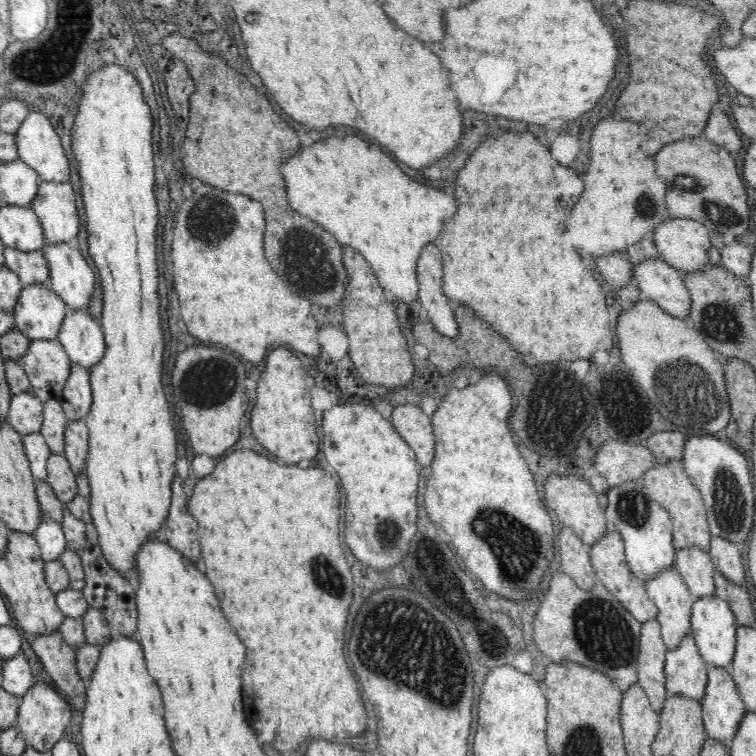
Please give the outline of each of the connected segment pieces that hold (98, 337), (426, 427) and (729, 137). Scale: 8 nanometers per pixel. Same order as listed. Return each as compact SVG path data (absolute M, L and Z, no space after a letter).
M68 309L61 322L57 338L71 363L87 369L96 366L106 352L101 323L96 322L87 311Z
M408 404L394 406L391 423L415 452L418 464L430 466L434 460L435 440L430 415L422 408Z
M714 110L712 114L710 113L702 136L722 146L728 152L733 152L733 154L740 152L744 148L740 136L736 132L735 124L730 122L730 118L720 110Z

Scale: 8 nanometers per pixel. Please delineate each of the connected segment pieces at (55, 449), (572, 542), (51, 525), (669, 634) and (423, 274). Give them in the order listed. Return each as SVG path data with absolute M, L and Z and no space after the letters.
M48 399L43 402L43 421L40 431L51 453L63 454L65 447L63 432L67 421L60 399Z
M565 525L557 538L560 549L560 570L574 579L580 588L590 590L599 581L589 559L589 547Z
M42 514L40 524L32 535L39 544L41 557L44 561L59 559L62 551L67 548L67 540L61 524L44 514Z
M674 566L666 568L658 576L646 580L645 587L646 594L658 608L656 619L661 626L663 643L667 646L667 650L674 650L674 648L680 646L682 638L691 632L690 616L692 614L692 604L697 598L689 591L688 585Z
M435 242L420 252L416 272L418 300L426 308L431 324L440 334L454 338L458 334L458 324L454 319L454 306L442 292L442 255Z

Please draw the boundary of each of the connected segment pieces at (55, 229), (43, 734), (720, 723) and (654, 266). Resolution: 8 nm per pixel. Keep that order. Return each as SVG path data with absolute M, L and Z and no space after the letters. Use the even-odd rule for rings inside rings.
M40 181L31 207L40 220L46 243L76 245L80 218L70 182Z
M45 678L35 680L28 692L20 698L16 727L25 738L28 747L34 747L40 753L49 753L58 740L68 736L68 724L71 721L72 708L59 692Z
M707 664L705 698L700 701L706 738L730 745L746 714L729 670Z
M654 258L633 265L632 271L643 298L654 301L674 318L688 320L692 299L679 269Z

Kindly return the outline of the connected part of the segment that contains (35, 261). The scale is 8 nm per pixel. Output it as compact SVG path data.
M5 248L4 259L6 267L19 277L22 287L30 284L49 285L49 268L41 249L36 252L23 252Z

